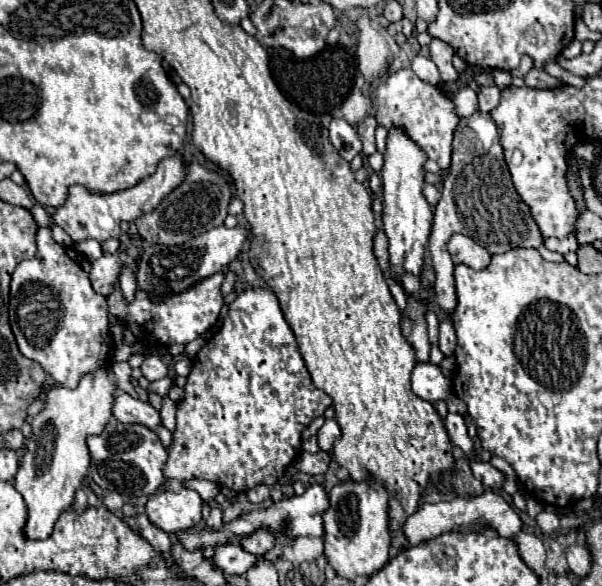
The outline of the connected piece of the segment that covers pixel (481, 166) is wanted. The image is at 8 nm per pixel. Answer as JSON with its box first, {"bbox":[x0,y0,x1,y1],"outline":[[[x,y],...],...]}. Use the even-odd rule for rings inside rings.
{"bbox":[430,112,544,314],"outline":[[[476,112],[470,118],[460,120],[454,132],[452,164],[448,176],[444,178],[442,198],[434,212],[434,226],[430,234],[430,260],[436,274],[434,302],[446,314],[452,314],[456,306],[454,264],[446,250],[446,242],[456,232],[472,238],[490,254],[500,254],[512,248],[540,248],[544,244],[538,224],[512,184],[500,146],[500,134],[490,114]]]}

